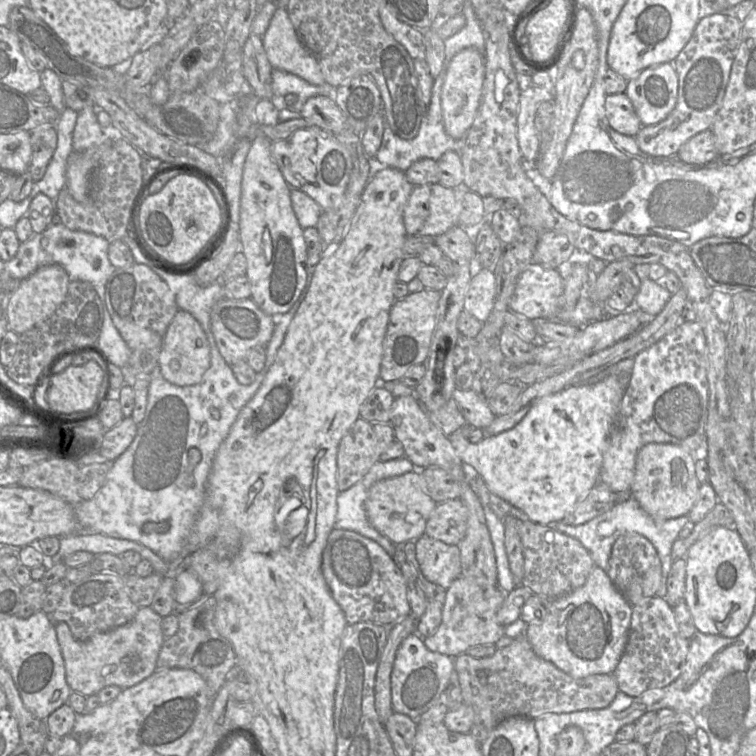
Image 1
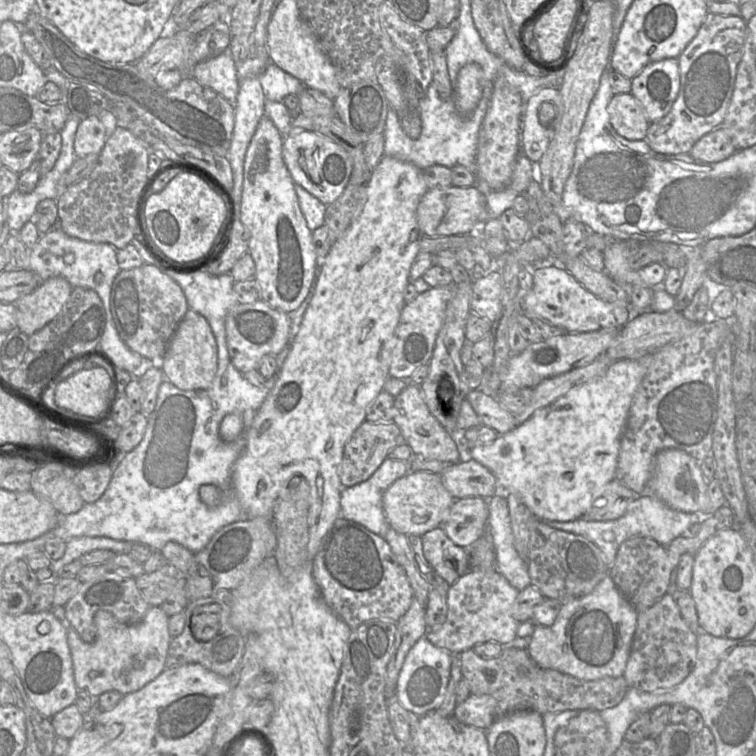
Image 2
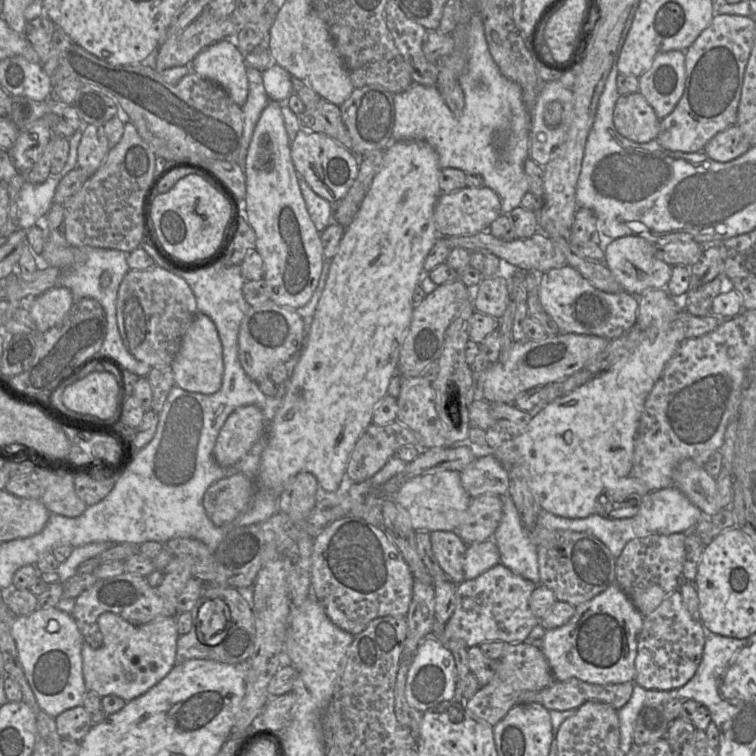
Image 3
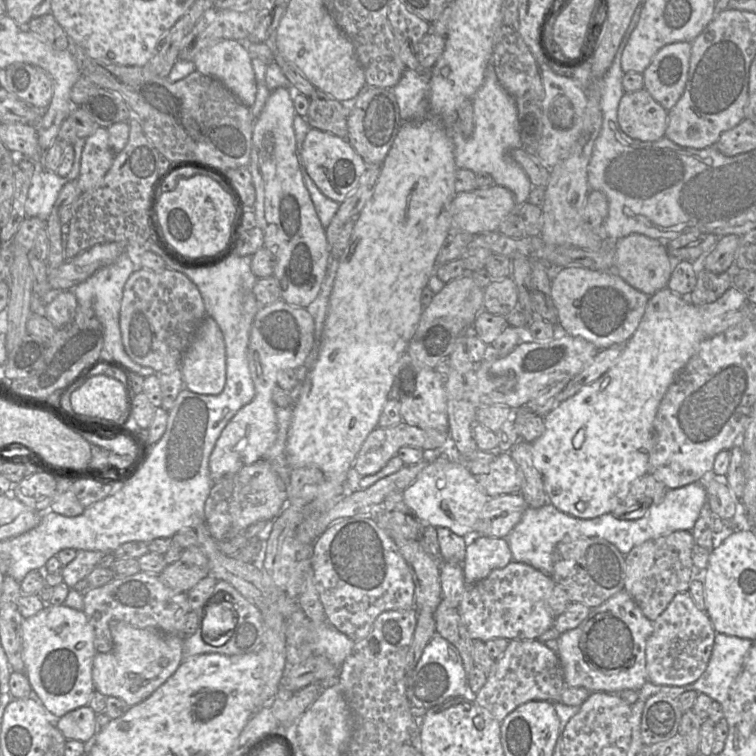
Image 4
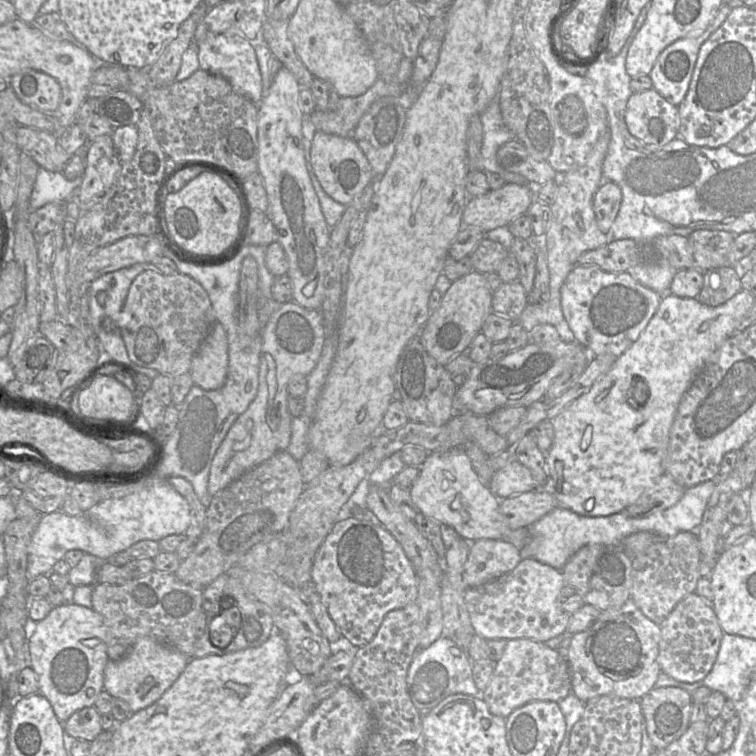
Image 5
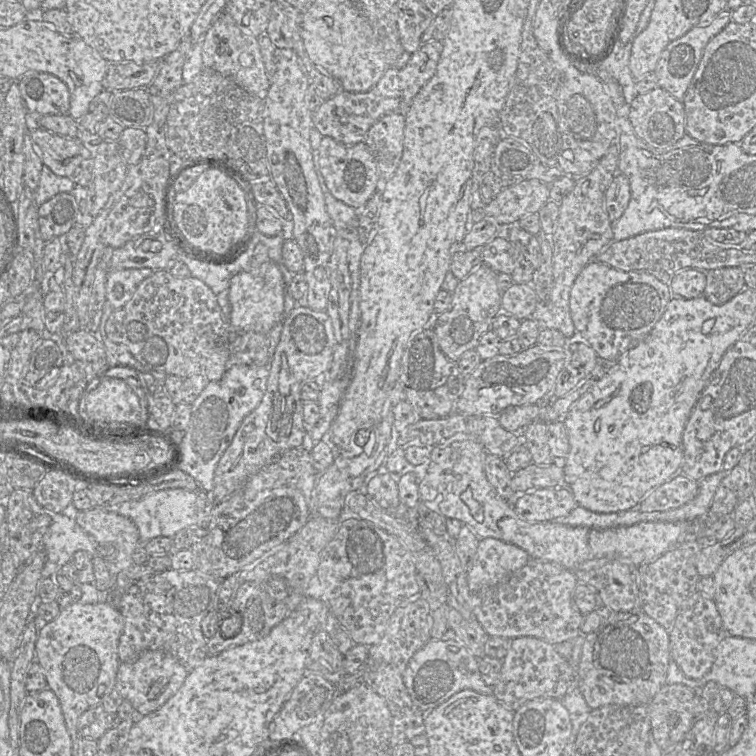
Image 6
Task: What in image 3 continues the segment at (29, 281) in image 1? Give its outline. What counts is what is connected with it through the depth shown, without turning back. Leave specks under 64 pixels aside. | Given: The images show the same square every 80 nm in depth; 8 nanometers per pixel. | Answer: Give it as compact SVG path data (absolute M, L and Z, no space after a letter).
M55 286L38 297L28 300L27 309L36 325L36 331L44 333L64 319L72 304L72 293L63 286Z

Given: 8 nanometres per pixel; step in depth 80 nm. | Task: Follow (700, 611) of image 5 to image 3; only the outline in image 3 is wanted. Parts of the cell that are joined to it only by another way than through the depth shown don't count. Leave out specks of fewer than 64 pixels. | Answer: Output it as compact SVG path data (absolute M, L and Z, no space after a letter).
M679 590L670 593L648 616L638 637L634 684L648 690L674 690L696 673L705 645L705 628L686 609Z

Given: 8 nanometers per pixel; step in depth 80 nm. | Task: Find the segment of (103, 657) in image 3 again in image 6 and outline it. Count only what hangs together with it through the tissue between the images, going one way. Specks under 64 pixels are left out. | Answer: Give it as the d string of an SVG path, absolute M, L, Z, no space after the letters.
M148 650L131 662L121 662L115 690L128 700L136 716L148 715L162 707L183 685L189 671L177 658L162 651Z

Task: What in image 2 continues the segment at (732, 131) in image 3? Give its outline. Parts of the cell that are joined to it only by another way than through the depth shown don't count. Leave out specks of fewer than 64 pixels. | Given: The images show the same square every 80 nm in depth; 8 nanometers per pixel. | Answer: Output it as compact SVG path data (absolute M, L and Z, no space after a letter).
M717 127L695 142L689 154L702 162L720 162L736 151L726 130Z

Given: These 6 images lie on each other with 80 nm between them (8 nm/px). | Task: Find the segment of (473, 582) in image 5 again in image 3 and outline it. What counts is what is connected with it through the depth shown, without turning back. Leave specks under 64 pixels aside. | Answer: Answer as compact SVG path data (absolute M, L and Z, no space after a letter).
M492 538L471 544L467 546L465 553L464 580L475 579L498 564L500 553Z

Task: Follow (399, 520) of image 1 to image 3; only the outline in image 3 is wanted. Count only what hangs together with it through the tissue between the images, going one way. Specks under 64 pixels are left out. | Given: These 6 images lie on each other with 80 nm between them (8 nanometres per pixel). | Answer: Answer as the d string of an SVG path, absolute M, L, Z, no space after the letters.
M444 470L426 473L408 480L392 497L410 515L413 530L433 532L451 531L464 521L471 501L461 483L458 471Z

